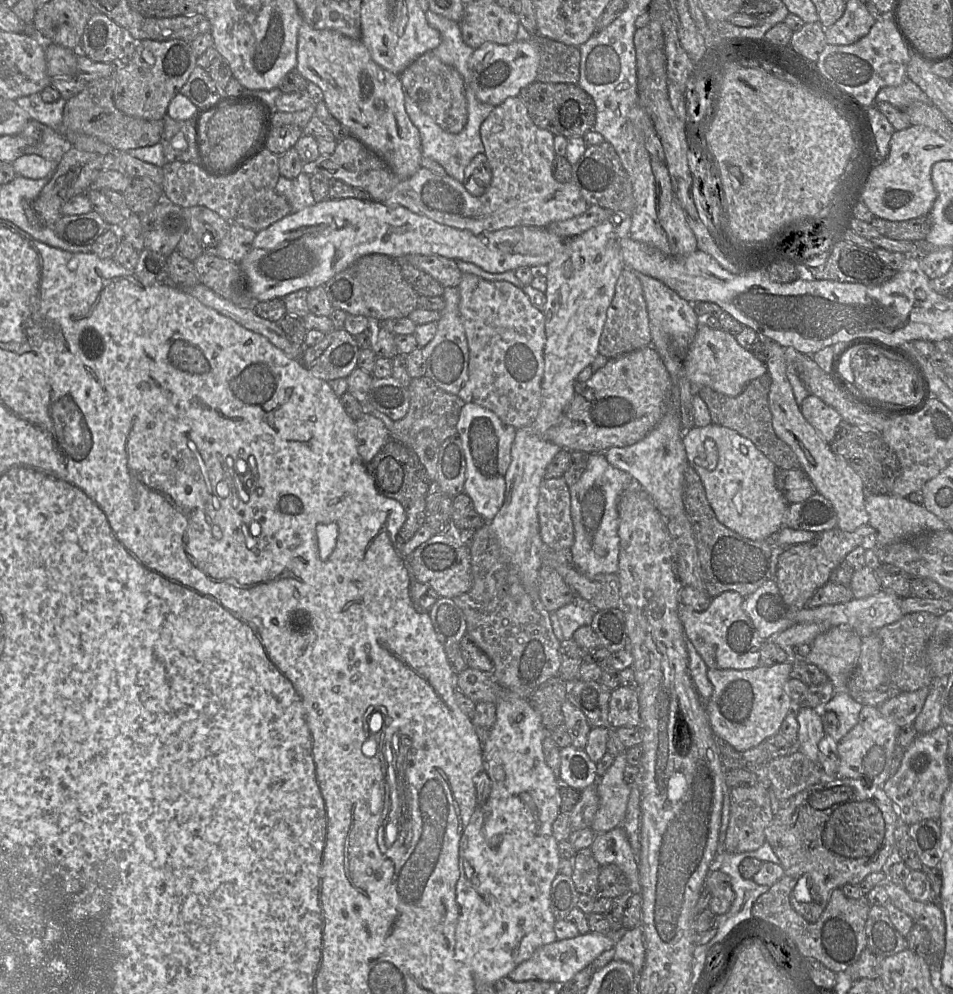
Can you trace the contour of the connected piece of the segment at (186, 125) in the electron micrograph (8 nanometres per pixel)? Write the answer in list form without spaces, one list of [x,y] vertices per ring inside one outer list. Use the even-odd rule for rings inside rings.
[[[166,114],[163,122],[164,128],[159,142],[162,144],[166,161],[197,164],[193,118],[175,120]]]

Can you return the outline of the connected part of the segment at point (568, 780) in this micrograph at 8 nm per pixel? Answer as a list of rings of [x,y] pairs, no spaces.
[[[574,746],[560,748],[559,781],[577,791],[583,791],[598,780],[596,763],[586,752]]]

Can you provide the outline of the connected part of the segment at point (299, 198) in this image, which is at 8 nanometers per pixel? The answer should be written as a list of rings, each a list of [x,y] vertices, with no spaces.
[[[301,172],[294,179],[288,179],[280,175],[275,190],[286,198],[292,213],[316,203],[310,190],[310,176],[304,172]]]

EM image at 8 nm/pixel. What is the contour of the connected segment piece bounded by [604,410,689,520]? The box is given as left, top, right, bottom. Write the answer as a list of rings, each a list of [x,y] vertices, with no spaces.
[[[668,410],[641,441],[626,447],[612,447],[604,452],[604,456],[612,466],[631,475],[666,520],[685,512],[684,473],[689,464],[682,439],[679,413]]]

